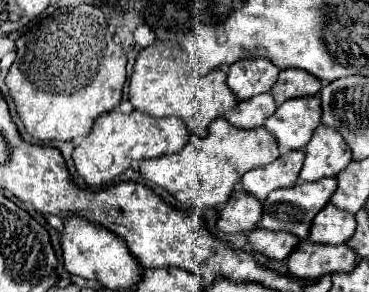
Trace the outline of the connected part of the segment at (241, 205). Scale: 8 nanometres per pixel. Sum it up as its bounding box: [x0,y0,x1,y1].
[218,190,262,232]

